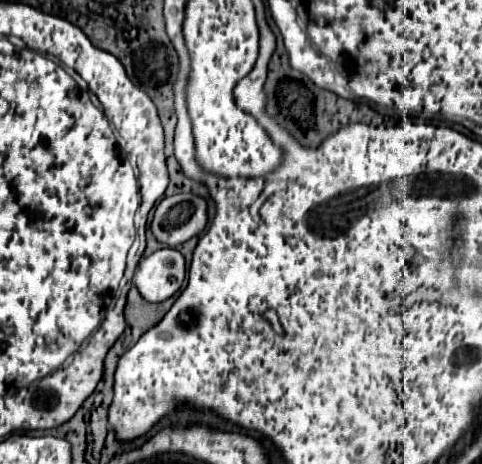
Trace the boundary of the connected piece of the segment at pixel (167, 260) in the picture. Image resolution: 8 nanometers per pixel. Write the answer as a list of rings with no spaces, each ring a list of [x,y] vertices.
[[[162,248],[140,260],[134,284],[148,302],[164,302],[180,290],[184,274],[184,256],[174,248]]]

